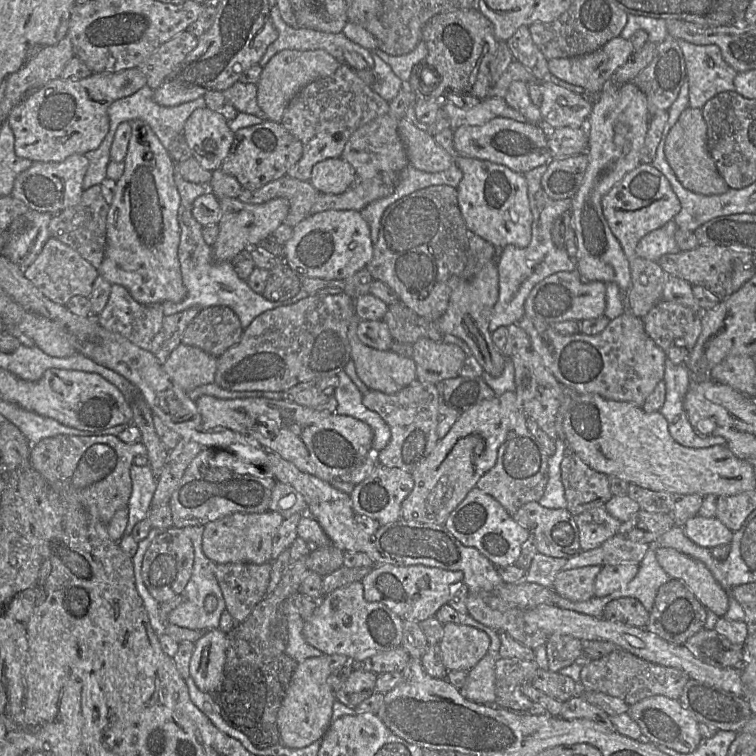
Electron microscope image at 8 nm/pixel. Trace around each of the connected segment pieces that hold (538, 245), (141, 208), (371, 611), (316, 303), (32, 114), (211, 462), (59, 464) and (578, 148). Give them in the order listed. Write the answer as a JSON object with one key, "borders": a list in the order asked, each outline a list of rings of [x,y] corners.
{"borders":[[[[543,164],[524,173],[528,186],[528,199],[533,215],[532,238],[529,245],[519,248],[514,245],[507,245],[500,249],[497,258],[499,292],[498,300],[493,307],[491,320],[489,323],[490,333],[499,327],[508,327],[511,324],[518,324],[519,320],[525,316],[524,304],[531,290],[542,280],[557,272],[572,272],[576,270],[576,263],[565,248],[557,247],[551,235],[554,221],[571,210],[572,199],[552,200],[542,210],[539,210],[535,194],[541,186],[541,179],[548,164]]],[[[133,120],[124,172],[116,184],[116,193],[107,215],[106,250],[98,269],[110,284],[125,287],[141,304],[181,302],[187,296],[178,257],[181,229],[178,222],[180,195],[174,181],[175,162],[151,127],[142,120]]],[[[354,581],[318,601],[313,615],[304,621],[302,635],[308,644],[323,654],[343,654],[351,661],[357,661],[401,646],[403,620],[383,603],[367,602],[362,582]]],[[[343,292],[336,295],[309,295],[294,304],[268,310],[244,329],[236,345],[217,357],[214,382],[230,391],[284,392],[302,382],[337,375],[351,359],[348,326],[354,315],[355,300]]],[[[139,68],[115,73],[92,73],[80,80],[61,78],[48,82],[29,98],[16,106],[7,117],[15,136],[15,153],[33,162],[62,162],[74,154],[85,155],[96,150],[109,128],[109,106],[128,97],[147,85],[147,78]]],[[[203,448],[186,468],[168,503],[173,527],[204,526],[232,513],[256,514],[268,511],[274,477],[234,472],[233,461],[242,461],[230,451]]],[[[56,435],[30,447],[30,465],[68,501],[76,501],[108,525],[117,510],[128,504],[132,490],[130,467],[136,456],[147,456],[141,441],[124,443],[117,436]]],[[[561,127],[548,130],[548,147],[553,159],[565,158],[586,152],[588,134],[586,127]]]]}

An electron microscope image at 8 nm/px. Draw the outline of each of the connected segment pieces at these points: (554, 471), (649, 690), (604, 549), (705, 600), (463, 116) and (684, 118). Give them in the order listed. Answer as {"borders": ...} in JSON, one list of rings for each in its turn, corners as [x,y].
{"borders":[[[[558,438],[555,440],[555,446],[555,453],[548,458],[548,482],[538,503],[545,508],[559,509],[567,507],[560,467],[567,442]]],[[[617,648],[598,660],[583,662],[580,690],[602,692],[619,698],[630,706],[654,695],[679,700],[689,680],[688,674],[680,669],[651,663]]],[[[616,534],[604,541],[599,547],[589,551],[581,551],[578,555],[569,558],[562,570],[594,565],[640,563],[649,548],[649,543],[633,542]]],[[[669,547],[659,548],[656,557],[671,579],[684,582],[707,610],[724,617],[729,608],[727,593],[703,562]]],[[[487,98],[469,109],[461,109],[448,100],[442,100],[440,107],[450,119],[449,129],[455,130],[461,126],[484,125],[499,117],[507,104],[503,98]]],[[[688,106],[682,111],[668,133],[665,156],[681,185],[692,192],[716,195],[723,194],[730,188],[718,172],[710,155],[707,145],[707,125],[699,108]]]]}

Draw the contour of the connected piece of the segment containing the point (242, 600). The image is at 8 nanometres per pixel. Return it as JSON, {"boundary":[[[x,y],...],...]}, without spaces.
{"boundary":[[[271,562],[259,565],[254,563],[216,564],[215,577],[222,591],[226,610],[236,623],[243,622],[250,615],[256,604],[265,597],[270,573]]]}

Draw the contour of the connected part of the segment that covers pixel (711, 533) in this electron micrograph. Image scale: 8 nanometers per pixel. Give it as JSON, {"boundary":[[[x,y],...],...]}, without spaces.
{"boundary":[[[696,515],[686,522],[684,531],[694,543],[709,549],[730,544],[733,537],[733,531],[717,517],[707,518]]]}

